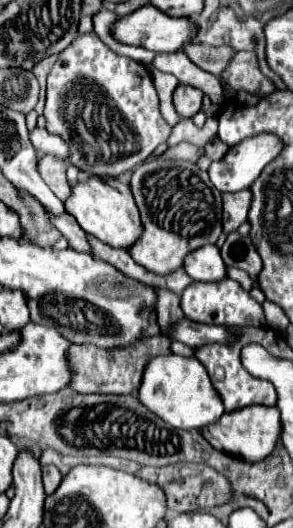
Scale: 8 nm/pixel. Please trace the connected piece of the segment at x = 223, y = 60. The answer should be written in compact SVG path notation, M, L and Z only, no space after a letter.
M189 43L183 47L183 51L197 67L213 75L219 75L223 69L227 69L231 57L235 55L231 47L211 47L201 43Z

